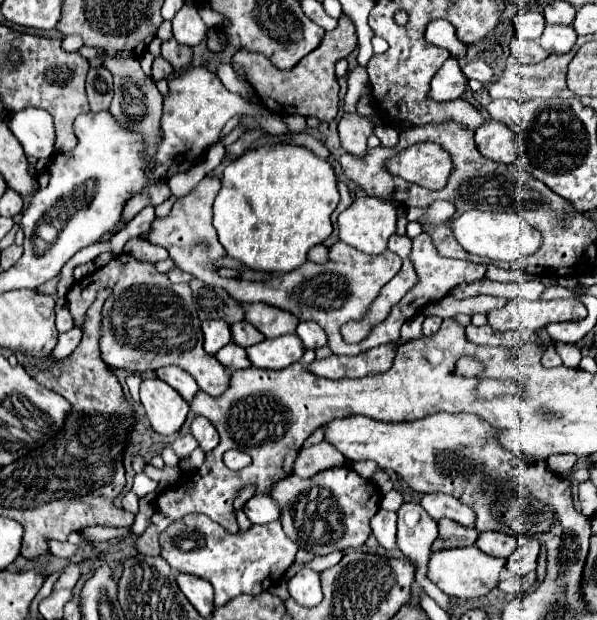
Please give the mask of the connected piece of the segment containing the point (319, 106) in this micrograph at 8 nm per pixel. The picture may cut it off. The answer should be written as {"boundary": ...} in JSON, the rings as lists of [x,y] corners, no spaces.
{"boundary":[[[349,16],[339,18],[339,26],[331,32],[325,32],[323,42],[307,54],[299,66],[291,70],[279,70],[275,68],[269,58],[257,52],[239,50],[233,56],[233,64],[241,66],[247,72],[247,78],[257,92],[259,100],[267,110],[271,110],[277,116],[289,116],[289,114],[301,114],[301,116],[317,116],[321,122],[331,122],[339,108],[339,96],[337,96],[337,76],[335,76],[335,64],[343,58],[347,58],[357,46],[357,34],[355,26]]]}

